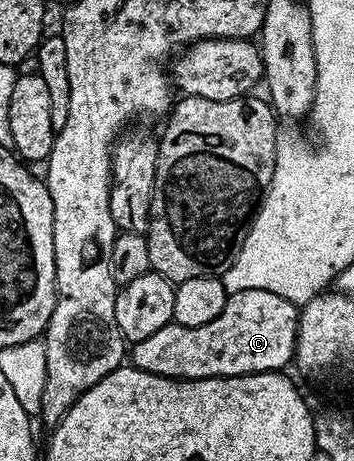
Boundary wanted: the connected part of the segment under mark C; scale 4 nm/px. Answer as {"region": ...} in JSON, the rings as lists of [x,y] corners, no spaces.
{"region":[[[255,288],[232,292],[227,295],[224,310],[220,310],[212,322],[191,328],[173,322],[166,324],[156,330],[156,334],[148,334],[148,338],[133,341],[128,360],[133,367],[148,374],[167,376],[173,380],[203,380],[213,376],[246,376],[249,372],[277,372],[285,369],[289,360],[291,363],[295,359],[299,315],[299,305],[288,302],[288,298],[280,298],[280,294]]]}

